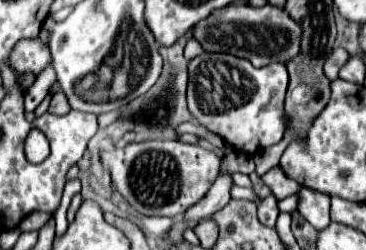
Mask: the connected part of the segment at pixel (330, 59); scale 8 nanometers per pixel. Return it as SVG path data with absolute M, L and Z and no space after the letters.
M335 48L335 50L331 52L331 56L327 56L327 64L323 64L323 72L325 72L325 76L327 76L329 80L335 80L339 68L347 62L347 58L349 58L349 52L347 52L347 50L343 50L343 48Z

